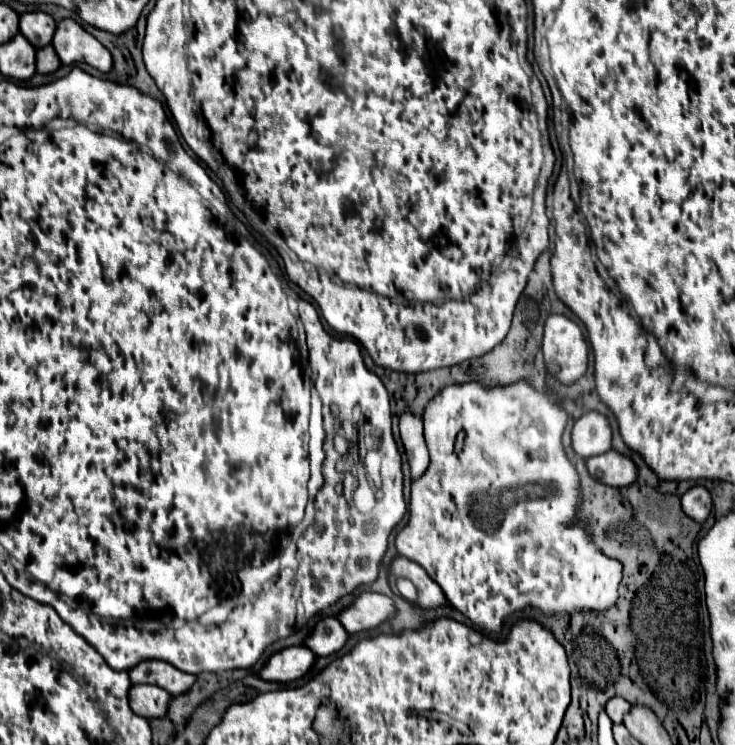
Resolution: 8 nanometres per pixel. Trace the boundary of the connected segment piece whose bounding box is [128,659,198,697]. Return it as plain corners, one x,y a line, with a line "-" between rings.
150,659
150,661
142,661
136,667
132,667
130,671
130,681
134,685
156,685
166,689
170,695
182,695
186,693
194,683
196,683
196,675
184,673
180,669
176,669
174,665
166,663
166,661
158,661
158,659

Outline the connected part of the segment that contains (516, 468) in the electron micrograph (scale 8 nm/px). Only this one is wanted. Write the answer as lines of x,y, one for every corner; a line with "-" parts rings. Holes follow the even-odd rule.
528,379
516,381
514,385
482,385
480,381
470,381
462,385
450,385
444,387
424,409
424,435
430,451
430,467
426,473
412,483
412,497
410,497
410,521
406,529
402,529
396,535
396,549
402,557
418,563
424,567
424,571
442,587
446,599
450,601
452,607
456,607
462,615
466,615
474,625
490,631
490,633
500,633
504,621
514,615
516,611
522,611
526,607
534,607
544,615
574,615
580,611
608,611
616,605
618,601
618,587
622,583
622,565
604,555
596,545
592,545
588,523
578,517
580,505
582,505
582,485
580,485
580,475
566,457
564,445
562,445
562,433
566,429
568,413
564,407
558,403
556,395
552,391
538,391
-
466,429
466,441
458,441
458,446
462,446
457,452
456,437
460,431

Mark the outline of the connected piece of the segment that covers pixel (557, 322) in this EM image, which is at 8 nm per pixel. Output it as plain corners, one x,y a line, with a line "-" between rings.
550,313
544,323
544,359
560,383
578,381
588,367
588,343
582,329
560,313

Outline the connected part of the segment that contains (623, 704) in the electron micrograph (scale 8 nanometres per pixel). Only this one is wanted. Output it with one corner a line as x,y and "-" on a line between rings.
614,697
614,699
610,699
608,705
606,705
606,713
608,713
608,717
610,717
614,723
622,723
622,717
630,711
630,707
632,707
632,705
630,705
626,699

